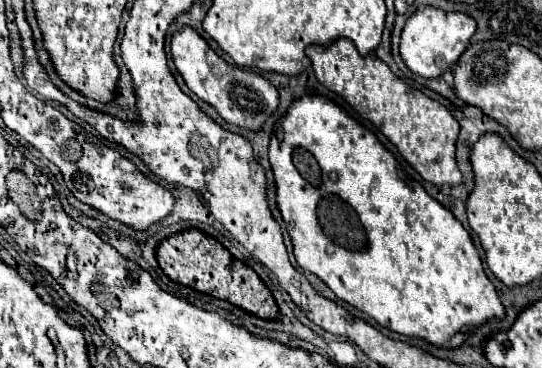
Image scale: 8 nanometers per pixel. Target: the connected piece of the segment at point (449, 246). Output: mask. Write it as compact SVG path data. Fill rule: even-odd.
M304 96L304 98L294 100L290 104L290 108L286 110L280 128L282 130L274 132L272 138L270 138L268 158L270 158L272 172L274 172L276 206L278 206L284 222L286 222L286 230L288 230L288 234L292 238L292 244L294 244L294 256L296 256L296 262L298 262L298 266L302 270L308 270L308 272L316 274L340 300L344 300L344 302L356 306L358 310L366 312L382 328L388 328L392 332L398 332L398 334L404 334L404 336L424 338L424 340L428 340L428 342L432 342L432 344L436 344L440 348L456 348L484 320L488 320L492 316L504 316L504 306L500 304L500 298L498 298L494 286L490 284L490 280L484 274L480 254L478 254L476 246L472 244L472 238L470 238L468 230L454 218L454 214L450 210L446 210L438 200L434 200L424 190L422 184L418 184L416 180L412 180L410 176L406 176L402 170L398 170L398 162L396 162L394 154L384 148L384 144L378 140L374 132L366 130L342 106L338 106L336 102L332 102L330 98L324 98L324 96ZM294 152L310 152L318 160L318 166L322 170L322 182L320 182L320 186L312 186L312 184L308 184L300 176L300 172L298 172L298 168L296 168L296 164L292 160Z

